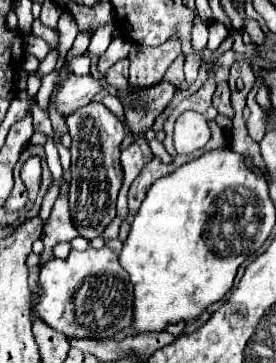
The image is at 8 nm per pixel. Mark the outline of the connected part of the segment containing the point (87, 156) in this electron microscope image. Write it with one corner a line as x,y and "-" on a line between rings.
88,103
86,107
66,117
72,135
72,181
70,181
70,213
72,223
88,241
100,237
102,231
116,217
116,197
122,187
120,143
126,127
102,103

